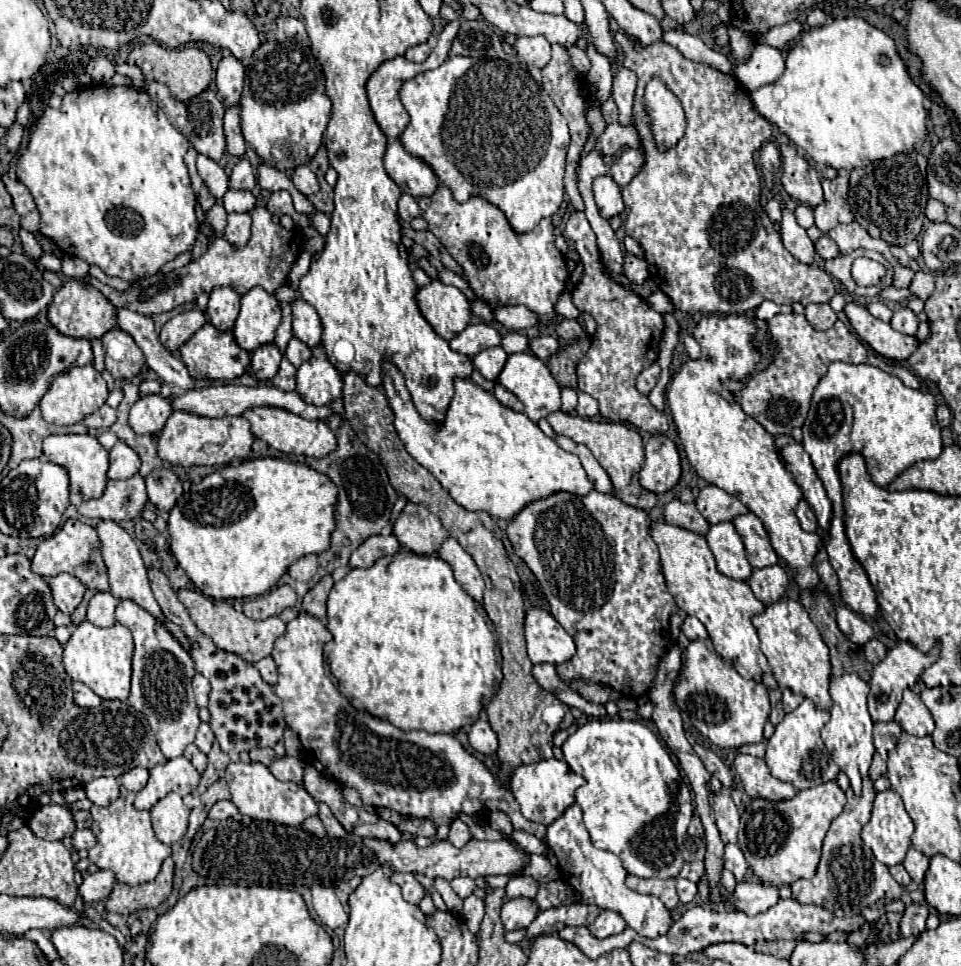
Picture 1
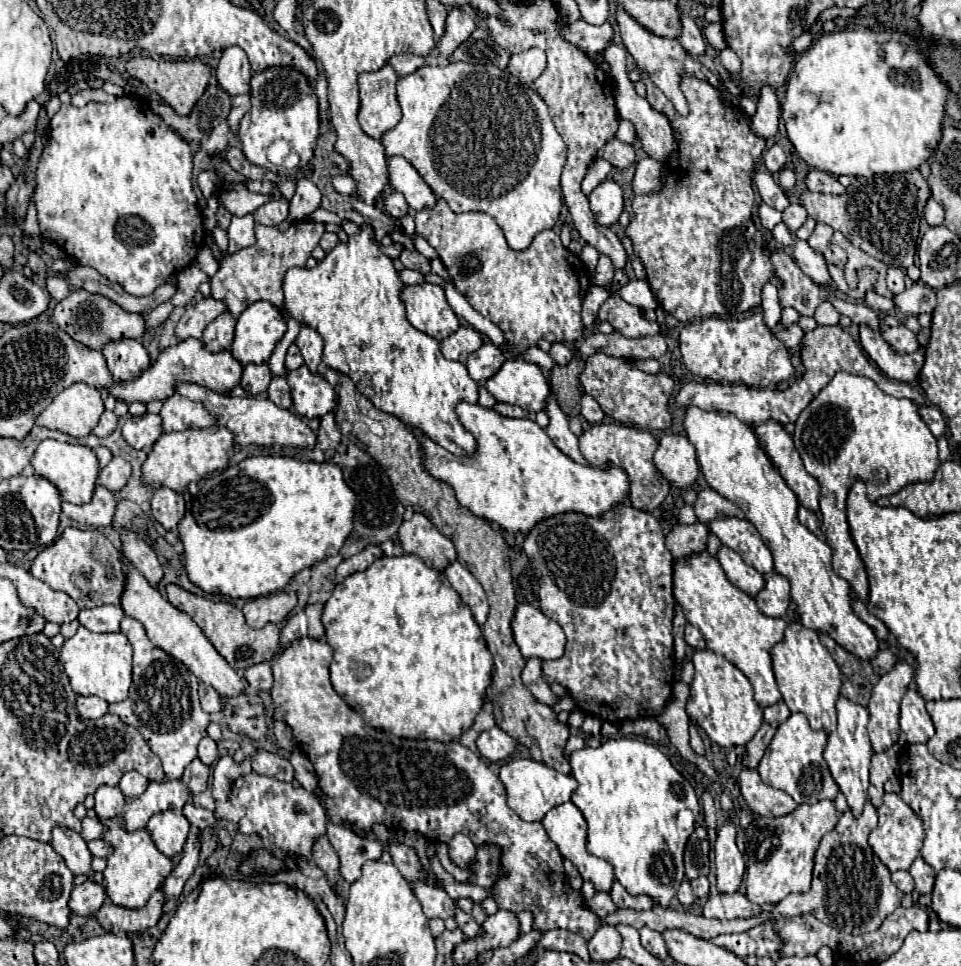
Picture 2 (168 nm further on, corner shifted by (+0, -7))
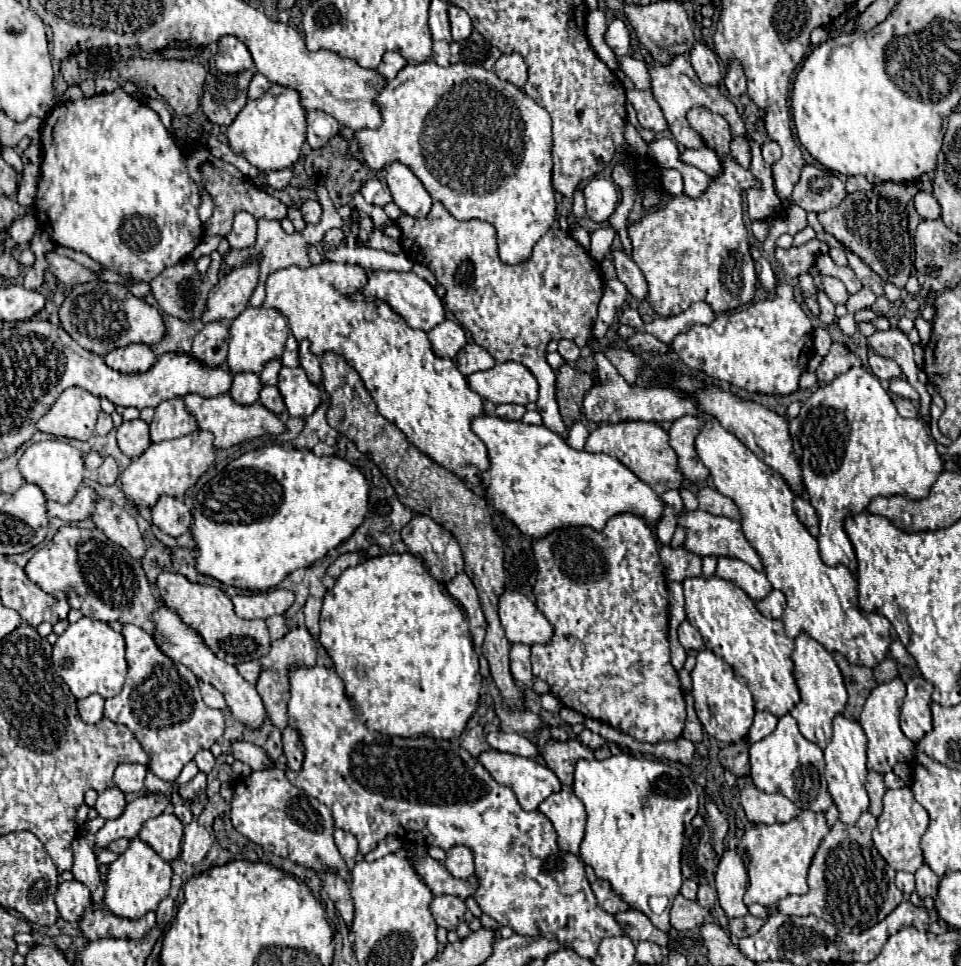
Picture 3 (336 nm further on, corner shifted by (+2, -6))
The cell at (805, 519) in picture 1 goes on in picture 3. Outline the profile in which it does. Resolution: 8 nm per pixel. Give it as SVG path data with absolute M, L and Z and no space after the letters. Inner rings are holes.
M797 496L795 498L795 512L797 512L799 520L805 524L805 528L809 530L809 534L817 538L819 536L819 518L817 518L815 508L809 504L809 500L803 496Z

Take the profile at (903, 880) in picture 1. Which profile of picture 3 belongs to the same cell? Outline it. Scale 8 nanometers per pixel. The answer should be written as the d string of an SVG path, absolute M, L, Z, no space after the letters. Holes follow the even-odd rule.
M897 872L897 888L905 894L905 898L911 896L911 892L915 890L915 878L911 872Z

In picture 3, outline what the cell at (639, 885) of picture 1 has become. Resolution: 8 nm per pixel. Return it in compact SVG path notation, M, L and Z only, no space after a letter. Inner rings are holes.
M595 880L595 882L591 884L591 890L593 890L593 894L595 894L599 906L601 906L607 914L613 914L613 916L615 916L615 914L619 914L619 912L629 910L629 906L611 890L609 882L605 882L605 880Z

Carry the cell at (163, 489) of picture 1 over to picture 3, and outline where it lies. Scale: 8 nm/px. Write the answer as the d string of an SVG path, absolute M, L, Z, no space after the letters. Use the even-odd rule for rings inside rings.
M161 496L159 502L151 508L151 512L153 512L153 524L161 532L165 532L173 538L189 532L191 514L189 514L187 506L183 502L179 502L177 498Z

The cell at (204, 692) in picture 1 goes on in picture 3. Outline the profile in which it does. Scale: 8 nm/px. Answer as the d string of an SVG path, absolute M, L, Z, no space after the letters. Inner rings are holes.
M201 682L199 688L201 688L201 696L203 696L203 700L205 700L207 706L211 706L211 708L221 708L221 710L227 708L227 702L225 702L223 694L221 694L217 688L213 688L211 684L205 684L205 682Z

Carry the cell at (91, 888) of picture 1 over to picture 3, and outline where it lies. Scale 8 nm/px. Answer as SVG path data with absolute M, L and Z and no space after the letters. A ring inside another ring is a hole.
M77 880L61 882L55 892L55 904L63 920L75 922L81 918L85 908L91 904L91 892L87 890L85 884Z

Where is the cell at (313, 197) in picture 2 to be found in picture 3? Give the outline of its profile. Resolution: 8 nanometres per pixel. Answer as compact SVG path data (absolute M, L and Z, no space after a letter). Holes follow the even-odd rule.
M311 200L305 202L301 206L301 214L303 214L303 220L307 224L317 224L321 220L321 206L319 206L319 202L311 202Z

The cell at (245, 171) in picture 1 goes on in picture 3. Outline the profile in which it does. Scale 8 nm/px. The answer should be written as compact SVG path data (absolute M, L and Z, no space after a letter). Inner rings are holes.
M283 168L283 170L275 170L275 172L267 174L267 182L275 190L281 190L281 188L289 186L291 178L293 178L293 170L291 168Z

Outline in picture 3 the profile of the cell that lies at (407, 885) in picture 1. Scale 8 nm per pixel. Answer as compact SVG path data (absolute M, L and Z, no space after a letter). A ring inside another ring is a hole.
M435 896L435 900L431 902L431 912L435 916L435 922L445 930L455 930L463 922L465 910L467 908L463 900L457 896Z

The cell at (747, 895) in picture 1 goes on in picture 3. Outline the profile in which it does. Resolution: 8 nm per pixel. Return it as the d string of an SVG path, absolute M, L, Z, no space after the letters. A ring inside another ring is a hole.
M677 896L671 906L671 926L675 930L691 930L709 920L709 912L695 900Z

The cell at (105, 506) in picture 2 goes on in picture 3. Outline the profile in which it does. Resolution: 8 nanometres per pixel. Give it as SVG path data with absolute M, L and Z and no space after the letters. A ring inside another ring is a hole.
M83 486L83 488L79 488L79 492L75 494L75 498L69 504L57 504L57 502L49 500L47 514L61 518L65 522L79 522L79 520L91 518L93 510L95 510L95 500L97 500L97 494L91 488Z

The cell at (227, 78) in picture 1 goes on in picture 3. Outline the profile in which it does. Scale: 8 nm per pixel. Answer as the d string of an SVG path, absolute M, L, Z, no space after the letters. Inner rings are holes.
M223 36L219 40L215 64L217 64L217 70L223 74L237 74L237 72L255 68L247 46L235 36Z

